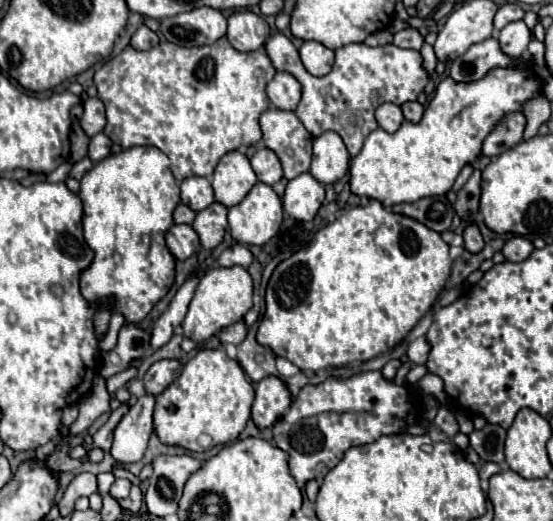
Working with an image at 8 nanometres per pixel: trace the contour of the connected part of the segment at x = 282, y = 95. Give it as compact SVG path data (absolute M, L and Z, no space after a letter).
M275 73L275 77L267 83L267 97L275 109L295 111L301 99L301 85L289 73Z

